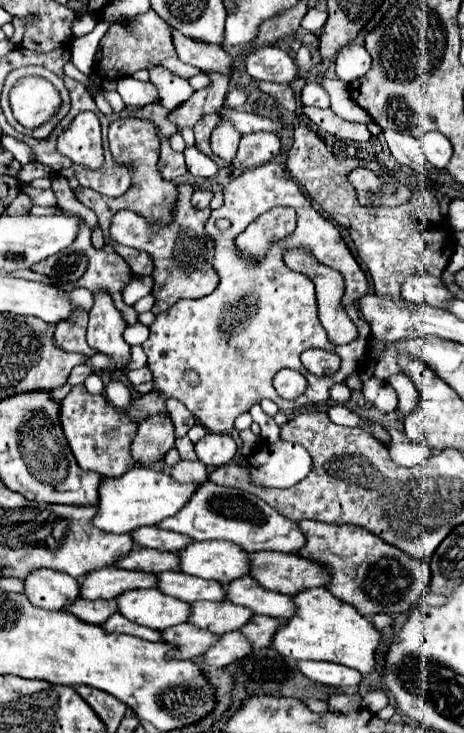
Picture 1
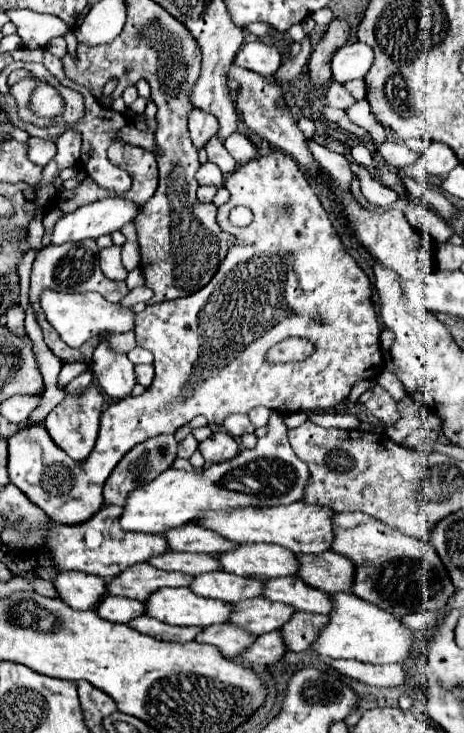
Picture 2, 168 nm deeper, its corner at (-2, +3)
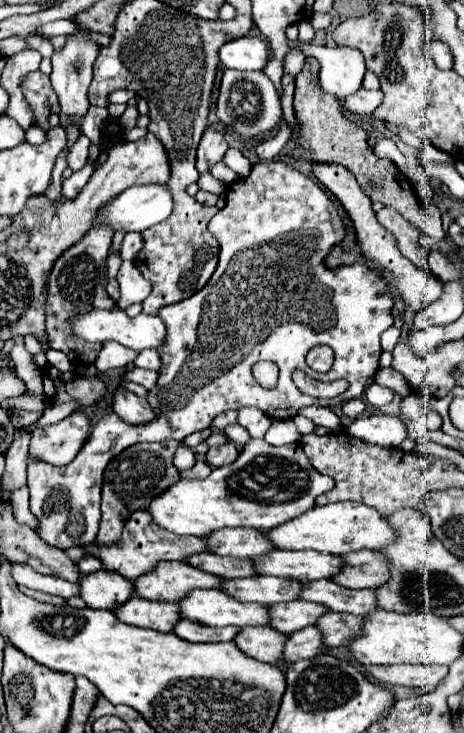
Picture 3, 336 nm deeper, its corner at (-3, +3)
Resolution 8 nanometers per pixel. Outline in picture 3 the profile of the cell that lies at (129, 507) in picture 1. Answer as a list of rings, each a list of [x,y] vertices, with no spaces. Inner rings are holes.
[[[250,439],[234,465],[212,469],[212,473],[202,481],[180,479],[168,489],[168,493],[158,495],[148,511],[158,525],[176,535],[208,537],[224,527],[254,527],[270,531],[310,511],[316,497],[332,487],[334,481],[312,467],[300,443],[274,447],[264,439]]]

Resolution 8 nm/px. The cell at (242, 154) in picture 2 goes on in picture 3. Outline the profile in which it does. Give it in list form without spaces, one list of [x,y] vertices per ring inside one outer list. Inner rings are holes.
[[[228,149],[224,155],[224,163],[232,171],[236,171],[240,177],[246,177],[246,173],[250,173],[250,169],[252,169],[252,163],[238,149]]]

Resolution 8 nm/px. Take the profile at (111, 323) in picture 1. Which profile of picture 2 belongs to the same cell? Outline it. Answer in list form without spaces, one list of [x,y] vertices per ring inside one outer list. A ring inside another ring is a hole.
[[[107,333],[101,335],[101,341],[95,349],[93,373],[99,381],[99,387],[113,399],[125,399],[137,383],[133,363],[127,359],[125,353],[111,349]]]

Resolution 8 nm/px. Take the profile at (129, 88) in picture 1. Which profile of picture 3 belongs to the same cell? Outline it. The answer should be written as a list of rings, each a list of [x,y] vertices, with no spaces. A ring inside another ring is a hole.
[[[118,89],[118,91],[112,91],[112,93],[108,95],[108,105],[112,105],[112,103],[128,103],[132,97],[136,97],[134,91]]]

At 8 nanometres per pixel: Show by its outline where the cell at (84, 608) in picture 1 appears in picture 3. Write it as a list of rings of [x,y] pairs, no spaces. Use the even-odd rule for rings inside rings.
[[[134,595],[126,605],[120,605],[116,611],[120,621],[134,625],[134,627],[146,627],[156,629],[160,633],[168,633],[176,627],[180,621],[180,609],[176,603],[158,603],[148,601],[138,595]]]

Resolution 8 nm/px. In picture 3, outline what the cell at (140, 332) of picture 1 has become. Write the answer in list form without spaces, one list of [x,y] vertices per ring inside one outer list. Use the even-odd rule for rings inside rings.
[[[104,343],[98,359],[94,361],[94,367],[98,369],[98,373],[106,373],[106,371],[112,371],[112,369],[122,369],[126,367],[128,363],[132,363],[136,359],[138,353],[134,353],[132,349],[126,349],[118,343]]]

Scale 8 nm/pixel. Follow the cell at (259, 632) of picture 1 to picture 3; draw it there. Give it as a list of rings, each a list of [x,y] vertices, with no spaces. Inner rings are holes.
[[[326,613],[318,619],[316,627],[322,631],[328,647],[344,647],[348,641],[360,635],[362,617],[350,613]]]

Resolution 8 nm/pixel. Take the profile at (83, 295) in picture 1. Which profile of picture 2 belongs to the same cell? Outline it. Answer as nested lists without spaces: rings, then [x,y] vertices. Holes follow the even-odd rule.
[[[137,287],[137,289],[133,289],[133,291],[129,291],[123,299],[121,299],[121,305],[125,305],[125,307],[133,307],[135,303],[147,303],[149,299],[153,297],[153,291],[151,289],[147,289],[147,287]]]

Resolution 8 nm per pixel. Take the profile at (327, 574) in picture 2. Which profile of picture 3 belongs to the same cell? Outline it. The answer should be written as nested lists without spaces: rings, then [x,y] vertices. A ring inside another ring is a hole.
[[[362,549],[344,555],[344,561],[346,565],[342,573],[334,577],[334,581],[344,587],[366,589],[366,587],[380,587],[390,581],[390,563],[384,553]]]

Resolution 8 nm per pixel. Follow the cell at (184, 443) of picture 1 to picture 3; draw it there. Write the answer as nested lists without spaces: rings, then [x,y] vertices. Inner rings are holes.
[[[180,445],[176,455],[174,455],[174,467],[178,471],[186,471],[186,469],[192,469],[194,463],[196,463],[196,457],[194,457],[192,449],[186,447],[186,445]]]

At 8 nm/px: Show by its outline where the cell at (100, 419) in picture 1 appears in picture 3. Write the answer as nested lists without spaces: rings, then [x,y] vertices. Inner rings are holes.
[[[78,411],[60,423],[36,427],[30,435],[30,459],[50,465],[70,463],[82,449],[90,431],[88,417]]]

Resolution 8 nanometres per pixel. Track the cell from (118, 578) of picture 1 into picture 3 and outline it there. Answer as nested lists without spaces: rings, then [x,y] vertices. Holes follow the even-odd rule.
[[[162,563],[154,573],[134,579],[136,593],[150,601],[180,601],[194,589],[220,589],[222,577],[194,569],[190,563]]]

